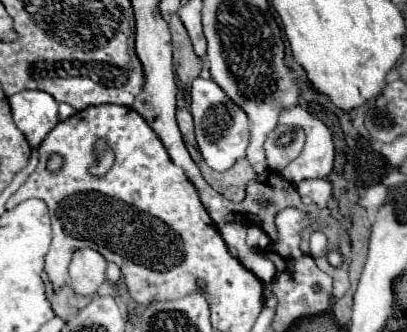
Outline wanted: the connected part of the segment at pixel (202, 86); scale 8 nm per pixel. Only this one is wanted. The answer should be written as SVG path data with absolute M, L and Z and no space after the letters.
M197 77L191 87L191 113L195 119L195 135L205 163L215 171L227 171L237 159L245 157L249 145L249 119L211 79Z

